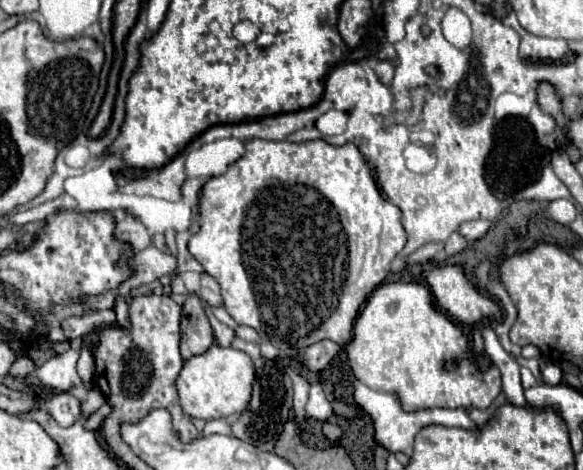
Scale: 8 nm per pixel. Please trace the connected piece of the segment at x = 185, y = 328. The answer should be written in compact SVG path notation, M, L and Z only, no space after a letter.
M197 294L187 296L181 314L181 356L183 360L205 352L213 344L213 330L203 310L203 300Z

